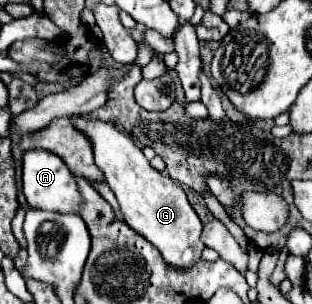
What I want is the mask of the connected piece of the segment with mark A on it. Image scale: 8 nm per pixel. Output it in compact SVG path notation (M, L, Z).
M35 148L27 150L23 154L23 194L33 208L41 210L55 210L55 212L77 212L79 206L79 190L75 184L75 176L69 172L69 168L55 156L53 152Z

